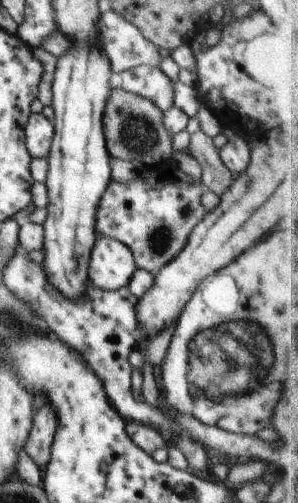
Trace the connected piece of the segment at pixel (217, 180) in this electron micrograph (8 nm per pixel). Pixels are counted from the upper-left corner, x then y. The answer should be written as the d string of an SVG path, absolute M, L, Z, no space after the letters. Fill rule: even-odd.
M200 130L191 135L187 151L201 166L203 185L221 196L231 186L235 175L222 163L218 150L213 138Z

